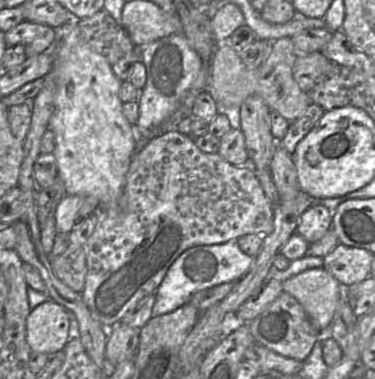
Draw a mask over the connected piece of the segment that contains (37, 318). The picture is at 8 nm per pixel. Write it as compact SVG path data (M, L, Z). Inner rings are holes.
M51 299L33 309L26 320L26 340L32 353L52 356L63 351L75 331L75 316Z

